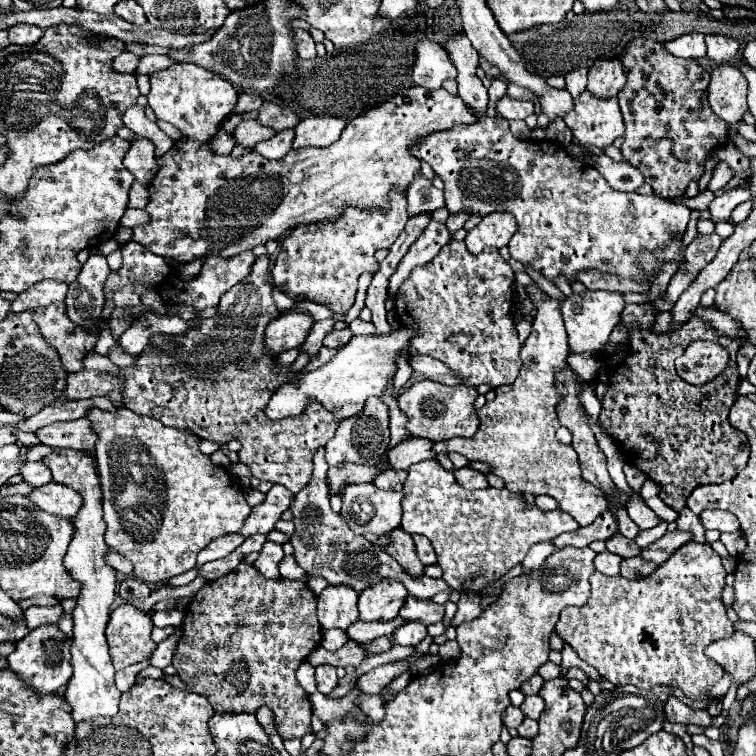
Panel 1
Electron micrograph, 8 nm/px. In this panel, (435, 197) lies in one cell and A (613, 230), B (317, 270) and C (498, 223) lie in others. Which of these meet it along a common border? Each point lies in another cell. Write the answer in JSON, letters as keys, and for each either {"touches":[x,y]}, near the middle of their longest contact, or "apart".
{"A":{"touches":[444,197]},"B":{"touches":[406,203]},"C":"apart"}

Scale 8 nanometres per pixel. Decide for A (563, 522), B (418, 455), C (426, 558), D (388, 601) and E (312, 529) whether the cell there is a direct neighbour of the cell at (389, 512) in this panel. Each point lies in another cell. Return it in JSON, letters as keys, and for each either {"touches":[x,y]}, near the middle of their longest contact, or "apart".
{"A":{"touches":[401,507]},"B":"apart","C":"apart","D":"apart","E":{"touches":[349,526]}}

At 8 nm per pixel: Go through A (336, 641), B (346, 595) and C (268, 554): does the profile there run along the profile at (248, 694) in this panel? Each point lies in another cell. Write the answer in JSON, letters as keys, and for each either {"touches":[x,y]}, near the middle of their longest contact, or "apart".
{"A":{"touches":[321,636]},"B":{"touches":[316,614]},"C":{"touches":[263,574]}}

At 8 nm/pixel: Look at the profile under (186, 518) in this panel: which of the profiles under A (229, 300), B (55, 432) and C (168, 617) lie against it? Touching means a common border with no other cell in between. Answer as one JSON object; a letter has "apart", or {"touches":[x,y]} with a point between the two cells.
{"A":{"touches":[154,418]},"B":{"touches":[93,431]},"C":"apart"}

